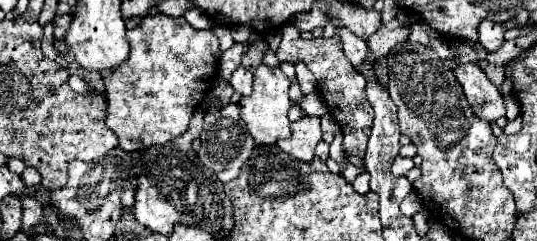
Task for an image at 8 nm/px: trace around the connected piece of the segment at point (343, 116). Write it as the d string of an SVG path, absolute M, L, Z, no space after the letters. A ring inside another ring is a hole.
M294 22L286 24L282 30L282 42L280 48L276 52L280 62L298 62L302 60L308 70L314 74L314 78L318 80L318 94L324 98L324 102L328 104L330 114L334 116L334 120L338 122L340 130L342 130L342 148L348 156L364 156L366 150L366 142L370 136L370 126L374 120L374 112L366 100L366 80L364 76L350 64L350 60L346 60L344 52L342 52L342 42L338 36L332 38L314 38L314 40L302 40L298 28L294 26Z

